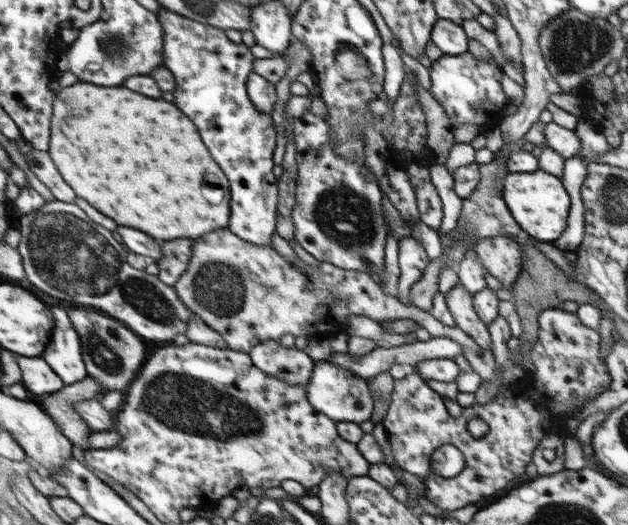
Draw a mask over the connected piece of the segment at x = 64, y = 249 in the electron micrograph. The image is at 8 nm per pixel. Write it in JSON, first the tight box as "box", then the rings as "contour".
{"box":[18,199,193,343],"contour":[[[57,199],[49,201],[39,211],[23,216],[20,230],[22,239],[18,248],[25,259],[28,280],[45,293],[59,299],[93,305],[100,313],[120,320],[143,339],[152,342],[173,343],[173,339],[177,339],[179,335],[189,334],[189,321],[193,314],[176,288],[167,285],[158,275],[151,275],[129,265],[126,260],[130,252],[128,245],[110,237],[103,226],[91,221],[91,217],[77,203]]]}

